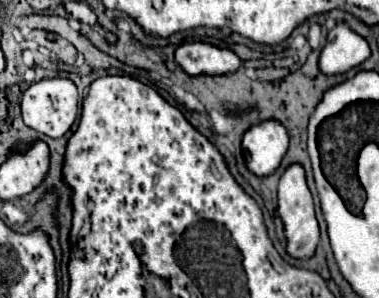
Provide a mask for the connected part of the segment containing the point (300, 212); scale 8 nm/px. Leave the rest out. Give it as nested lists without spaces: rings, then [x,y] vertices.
[[[291,164],[281,176],[281,182],[279,182],[279,216],[283,218],[283,224],[285,224],[287,252],[293,258],[313,256],[313,252],[319,244],[319,224],[315,218],[313,196],[309,192],[307,180],[305,180],[305,170],[301,164]]]

